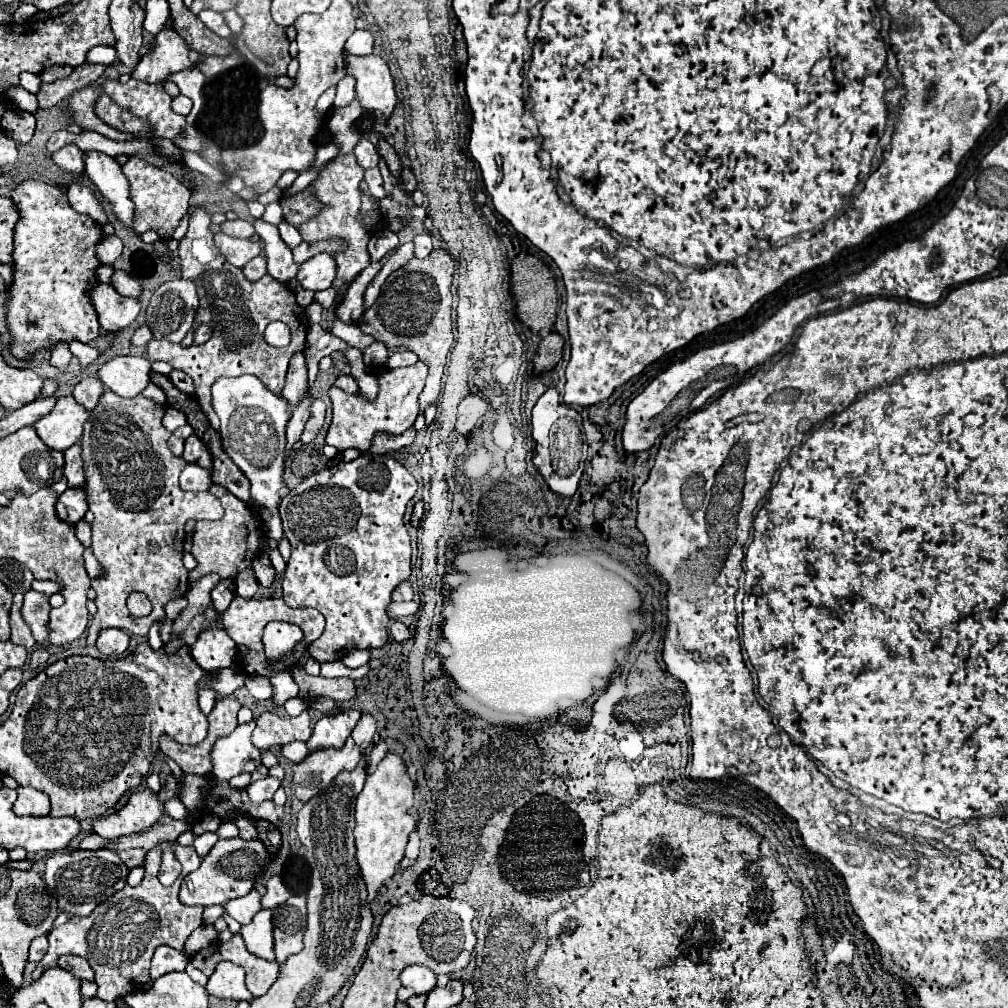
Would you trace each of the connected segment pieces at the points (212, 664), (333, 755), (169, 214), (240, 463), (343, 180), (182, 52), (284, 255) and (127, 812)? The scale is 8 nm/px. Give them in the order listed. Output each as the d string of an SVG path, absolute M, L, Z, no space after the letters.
M217 621L209 629L205 629L199 635L199 639L191 645L191 655L201 669L217 671L217 669L233 667L235 655L237 655L237 645L225 633L223 623Z
M349 737L341 749L319 749L307 755L299 765L293 765L295 797L307 803L325 789L337 773L353 771L361 759L361 749Z
M129 157L129 161L123 165L123 175L131 185L131 201L135 203L133 231L141 235L151 229L159 233L161 239L171 239L175 227L181 223L183 215L189 209L191 189L165 169L159 169L141 157Z
M239 375L233 379L217 379L213 383L213 409L221 419L221 439L223 439L223 449L225 453L233 459L233 463L245 473L245 477L251 481L251 497L255 503L265 507L271 513L271 519L265 523L267 525L267 535L275 539L277 543L283 539L283 529L281 529L281 517L279 517L279 503L281 495L279 491L283 489L283 467L285 467L285 427L291 415L289 403L281 399L279 395L271 393L257 377L253 375Z
M345 153L341 157L335 157L325 163L325 167L319 171L317 179L311 183L311 193L317 197L317 201L323 205L319 209L319 215L313 219L307 219L301 227L299 233L305 243L317 243L327 237L341 237L349 241L349 251L347 253L335 253L337 261L337 279L333 281L333 287L339 291L343 283L353 281L367 265L369 265L369 255L367 255L367 243L371 239L371 233L367 231L365 223L359 221L359 211L361 211L361 181L363 181L365 169L357 163L353 153Z
M163 29L155 39L157 39L155 49L141 57L131 77L139 81L159 83L165 81L171 73L197 65L199 55L193 51L193 59L191 59L191 49L179 33L171 29Z
M261 219L255 221L257 235L265 241L265 257L267 257L267 271L273 279L287 285L291 279L295 279L299 265L293 261L291 249L281 241L279 231L275 225L265 223Z
M151 789L135 791L127 805L123 805L119 811L95 819L93 821L93 833L105 837L105 839L117 839L123 835L131 835L143 829L149 829L159 817L163 815L163 803L159 801L157 793Z

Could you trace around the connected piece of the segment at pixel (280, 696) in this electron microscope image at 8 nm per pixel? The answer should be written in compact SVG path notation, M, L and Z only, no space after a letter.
M283 669L283 671L275 673L275 675L271 677L271 685L273 685L273 689L275 689L273 701L275 701L277 705L283 705L287 699L297 697L297 693L299 693L299 687L297 687L297 683L295 683L293 677L291 677L291 669Z

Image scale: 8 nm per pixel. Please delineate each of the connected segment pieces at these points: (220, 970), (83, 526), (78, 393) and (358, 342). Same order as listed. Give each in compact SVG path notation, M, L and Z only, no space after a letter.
M229 961L217 965L215 973L209 977L207 993L215 997L229 997L229 999L243 999L253 1001L255 997L245 987L245 971Z
M79 521L75 525L75 535L83 543L83 547L91 547L91 525L85 521Z
M87 377L75 385L73 397L87 411L93 411L93 407L99 403L99 397L103 395L103 391L105 391L105 387L97 377Z
M337 315L333 317L333 325L331 325L331 333L343 341L347 341L351 347L363 351L367 349L375 339L371 339L369 335L365 335L357 325L353 323L343 323Z

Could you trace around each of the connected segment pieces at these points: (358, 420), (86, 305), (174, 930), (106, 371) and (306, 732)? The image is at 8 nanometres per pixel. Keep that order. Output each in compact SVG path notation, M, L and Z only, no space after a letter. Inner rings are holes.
M417 361L415 365L409 365L407 369L379 367L375 375L377 375L381 391L379 391L379 397L373 403L365 401L361 395L347 395L345 391L341 391L337 387L331 387L329 397L331 397L331 403L333 403L333 419L331 419L325 441L329 445L337 447L339 451L355 447L355 449L367 453L371 443L373 443L373 437L377 433L401 435L403 431L407 431L419 415L419 393L425 387L427 371L429 371L429 367L421 361Z
M25 179L19 183L11 199L19 207L21 219L15 227L15 249L13 249L13 283L9 285L9 297L7 297L7 313L5 323L9 329L9 349L15 359L29 361L37 351L49 349L53 343L65 341L71 343L73 339L81 343L89 343L95 337L101 335L101 325L97 321L97 311L87 295L89 283L99 281L95 275L95 269L103 263L97 259L95 247L103 239L103 229L99 223L89 219L89 215L81 215L69 207L69 199L63 189L51 183L43 183L39 179ZM85 267L91 267L91 281L85 273Z
M175 843L175 855L183 865L183 871L175 885L163 887L157 879L161 867L159 849L151 849L145 853L147 873L137 887L125 887L111 895L107 901L97 905L87 917L71 917L65 925L55 927L49 935L49 951L41 961L41 967L51 967L57 963L61 955L79 955L89 961L95 971L95 983L99 985L97 997L103 1001L121 999L139 985L145 985L149 977L149 961L159 945L171 945L177 951L183 951L187 937L203 925L203 909L187 907L179 901L179 885L185 875L195 871L201 865L199 855L193 847L181 847Z
M115 357L99 369L99 379L121 397L137 397L149 383L151 363L145 357Z
M303 711L299 717L287 719L281 719L275 713L263 713L263 717L257 719L255 737L251 741L257 749L271 749L291 741L307 741L311 733L313 727L307 711Z

